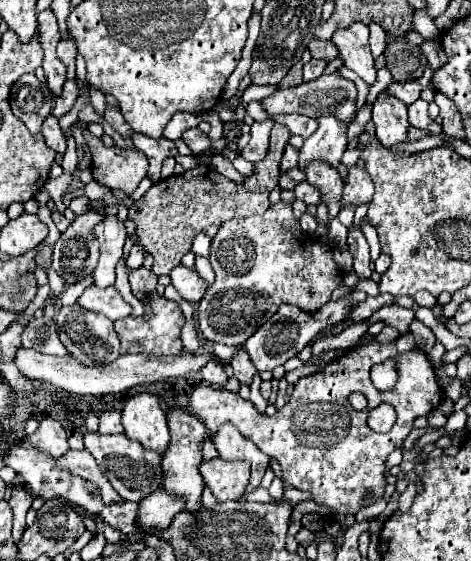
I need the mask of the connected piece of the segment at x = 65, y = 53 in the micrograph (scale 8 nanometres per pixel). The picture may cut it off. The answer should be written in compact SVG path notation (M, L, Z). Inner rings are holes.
M66 36L58 42L58 58L64 62L66 70L68 70L68 78L74 78L76 76L76 42L72 36Z

